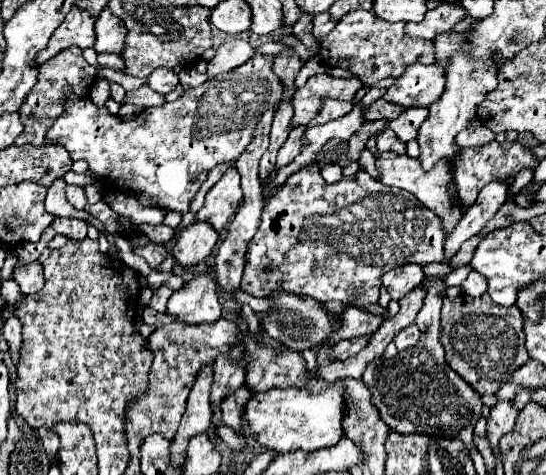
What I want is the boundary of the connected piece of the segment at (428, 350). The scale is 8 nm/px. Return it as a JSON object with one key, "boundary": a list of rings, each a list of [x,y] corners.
{"boundary":[[[431,279],[427,283],[427,297],[417,315],[417,327],[421,329],[421,339],[413,349],[401,351],[393,359],[375,357],[363,371],[363,383],[371,391],[371,403],[377,407],[381,419],[391,427],[391,431],[409,435],[445,435],[457,437],[467,443],[469,451],[475,453],[473,427],[481,415],[481,395],[471,389],[457,373],[447,365],[443,347],[439,343],[439,293],[445,283]]]}

